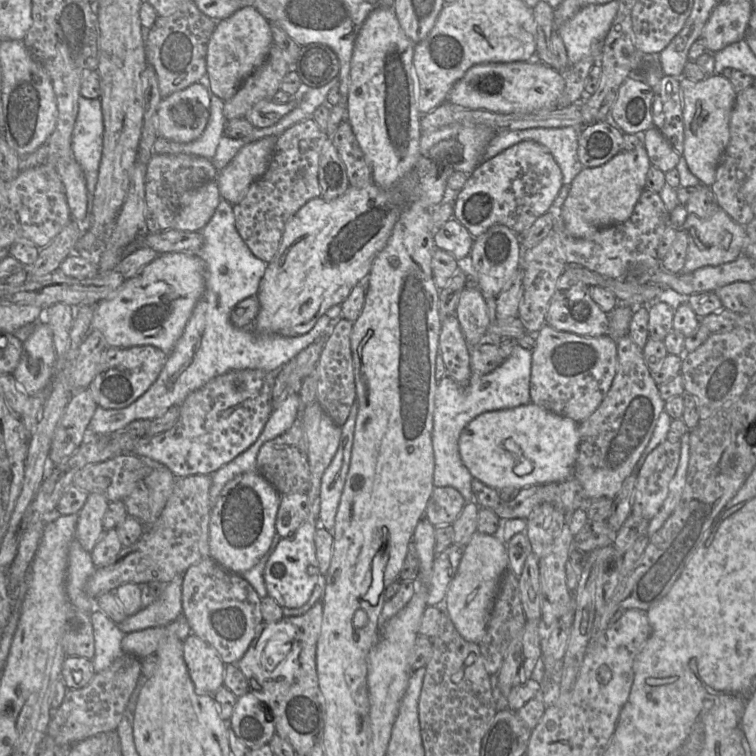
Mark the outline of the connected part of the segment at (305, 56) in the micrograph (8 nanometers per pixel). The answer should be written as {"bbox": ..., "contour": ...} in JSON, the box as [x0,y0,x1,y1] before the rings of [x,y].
{"bbox":[295,43,340,88],"contour":[[[312,43],[300,47],[295,71],[303,88],[318,88],[337,78],[340,62],[329,46]]]}

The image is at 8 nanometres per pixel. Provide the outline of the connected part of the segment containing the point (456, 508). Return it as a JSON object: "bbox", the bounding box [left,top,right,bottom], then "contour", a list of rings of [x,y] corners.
{"bbox":[424,487,466,525],"contour":[[[434,487],[427,503],[424,517],[434,525],[450,525],[461,514],[466,501],[462,494],[455,488]]]}

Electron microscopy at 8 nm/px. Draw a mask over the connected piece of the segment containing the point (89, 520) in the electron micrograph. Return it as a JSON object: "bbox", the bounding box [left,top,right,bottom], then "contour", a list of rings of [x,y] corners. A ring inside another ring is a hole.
{"bbox":[75,493,109,553],"contour":[[[88,493],[87,500],[78,513],[75,539],[87,552],[91,553],[104,531],[102,520],[108,505],[109,501],[104,495]]]}

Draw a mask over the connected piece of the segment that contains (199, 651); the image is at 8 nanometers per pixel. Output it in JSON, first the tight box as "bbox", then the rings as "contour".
{"bbox":[183,634,226,695],"contour":[[[190,634],[183,641],[184,661],[199,694],[214,695],[224,682],[226,664],[204,640]]]}

